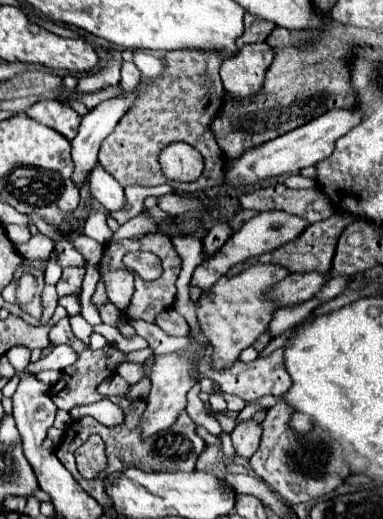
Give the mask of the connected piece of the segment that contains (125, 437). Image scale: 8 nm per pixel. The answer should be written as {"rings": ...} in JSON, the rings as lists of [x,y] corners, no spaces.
{"rings":[[[117,400],[117,406],[125,414],[125,420],[121,424],[103,426],[97,422],[97,434],[105,440],[105,452],[107,452],[107,470],[99,478],[103,478],[105,474],[121,472],[129,466],[141,468],[147,472],[193,472],[195,470],[195,462],[205,448],[205,440],[197,434],[197,424],[189,418],[187,412],[179,414],[179,420],[175,422],[175,426],[171,426],[167,432],[161,432],[161,440],[157,440],[157,436],[153,436],[151,440],[143,440],[139,438],[139,416],[145,408],[145,402]]]}

